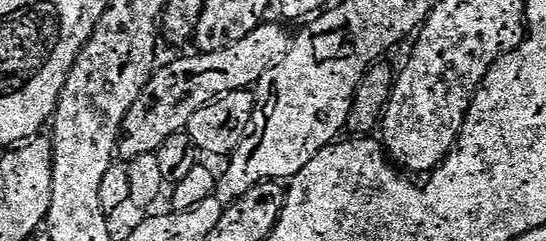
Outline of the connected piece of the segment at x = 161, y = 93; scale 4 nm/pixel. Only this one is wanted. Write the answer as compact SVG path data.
M264 23L245 35L245 39L216 53L196 52L195 57L179 57L172 65L157 68L123 120L123 132L117 142L118 156L132 159L146 153L158 153L167 137L186 130L189 119L198 109L227 93L251 89L263 72L285 56L288 48L289 33L287 37L281 26Z

